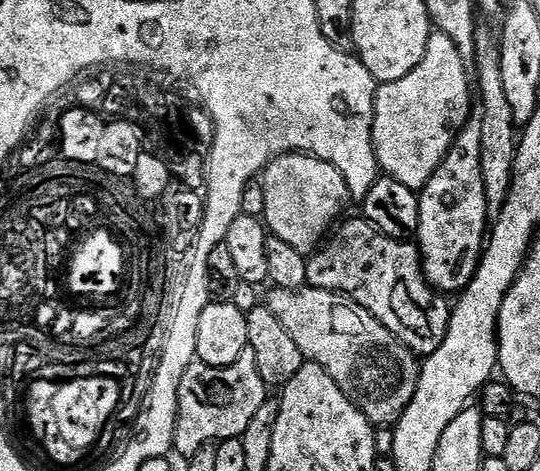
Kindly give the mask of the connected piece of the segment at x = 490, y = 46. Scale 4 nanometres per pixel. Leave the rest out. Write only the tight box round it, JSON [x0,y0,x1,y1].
[473,24,519,220]

